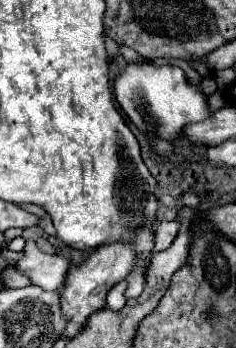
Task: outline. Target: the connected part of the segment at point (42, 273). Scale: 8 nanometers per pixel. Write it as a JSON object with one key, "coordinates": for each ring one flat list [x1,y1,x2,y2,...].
{"coordinates":[[28,240,22,259,18,259,16,269,26,275,32,285,38,285,48,291,60,291,64,287,66,271,70,263,62,255,42,253,33,240]]}

